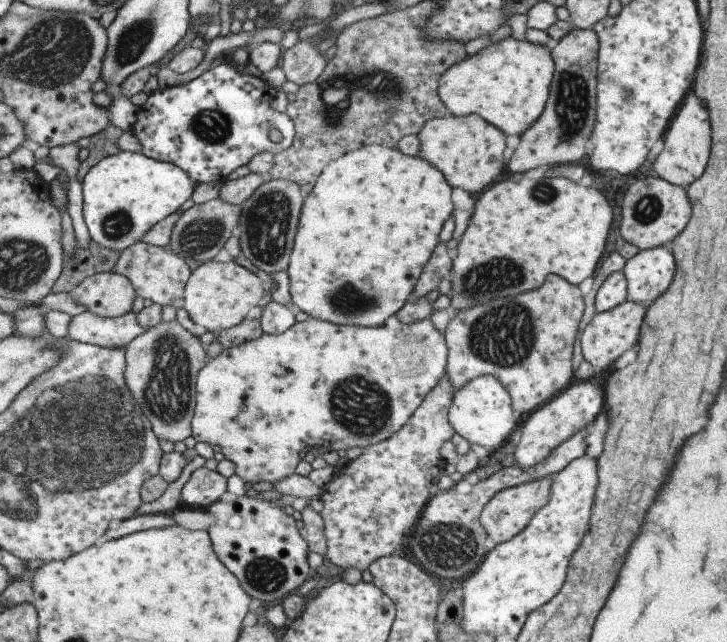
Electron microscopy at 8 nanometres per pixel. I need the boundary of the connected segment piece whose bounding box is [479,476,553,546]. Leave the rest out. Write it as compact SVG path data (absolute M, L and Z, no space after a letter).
M551 476L547 478L539 478L539 480L531 480L527 484L519 484L515 488L507 488L507 490L501 490L497 492L483 508L481 512L481 524L483 524L483 530L487 532L487 536L497 544L503 544L507 540L511 540L515 534L519 534L527 524L529 520L535 516L535 512L539 512L547 502L549 502L549 496L551 496Z

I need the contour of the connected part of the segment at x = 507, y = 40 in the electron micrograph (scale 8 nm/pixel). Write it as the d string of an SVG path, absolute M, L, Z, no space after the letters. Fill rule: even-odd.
M503 36L503 40L491 40L491 44L473 56L465 56L459 64L447 68L437 90L439 100L443 100L451 116L461 118L467 114L479 114L483 120L505 132L505 136L521 136L541 116L553 72L555 64L547 46Z

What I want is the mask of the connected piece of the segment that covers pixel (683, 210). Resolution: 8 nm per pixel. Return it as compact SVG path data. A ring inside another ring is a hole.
M639 178L633 182L621 198L621 222L619 232L625 242L641 250L665 246L669 240L675 240L679 232L687 226L691 218L691 202L683 186L673 186L663 178Z

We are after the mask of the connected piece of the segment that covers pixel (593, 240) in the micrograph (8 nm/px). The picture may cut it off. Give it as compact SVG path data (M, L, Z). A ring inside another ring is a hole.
M511 176L505 180L499 180L491 184L473 204L473 212L469 218L469 226L463 232L457 248L451 256L451 310L471 310L473 306L481 306L483 302L489 302L493 296L505 298L515 296L527 290L533 290L541 284L541 280L547 274L557 274L577 286L585 278L593 276L593 270L603 256L607 232L613 220L611 208L607 200L595 190L595 188L581 188L571 184L569 180L561 176L553 178L541 178L539 184L533 184L535 180L519 180L521 176Z

